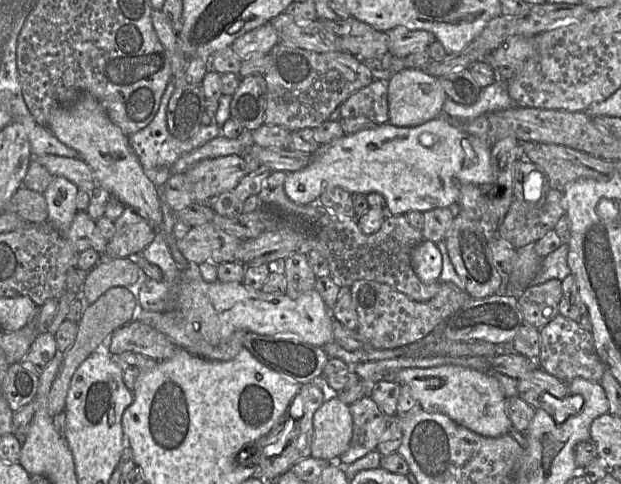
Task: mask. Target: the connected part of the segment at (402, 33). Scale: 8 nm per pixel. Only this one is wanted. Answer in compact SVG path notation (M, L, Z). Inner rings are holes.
M402 26L388 30L386 33L389 38L388 52L399 58L406 58L435 40L433 34L426 30L409 30Z

